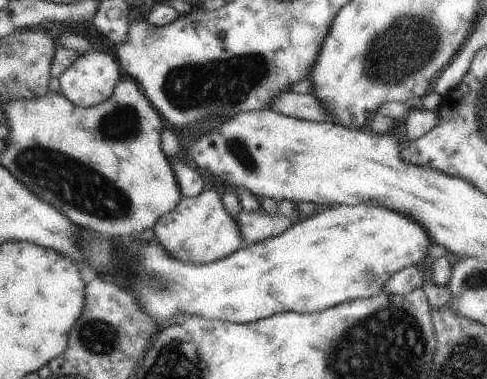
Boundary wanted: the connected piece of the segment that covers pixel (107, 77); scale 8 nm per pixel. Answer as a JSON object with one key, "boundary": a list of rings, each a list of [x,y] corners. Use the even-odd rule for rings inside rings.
{"boundary":[[[86,51],[58,79],[65,98],[75,106],[92,107],[111,96],[121,69],[111,54]]]}

